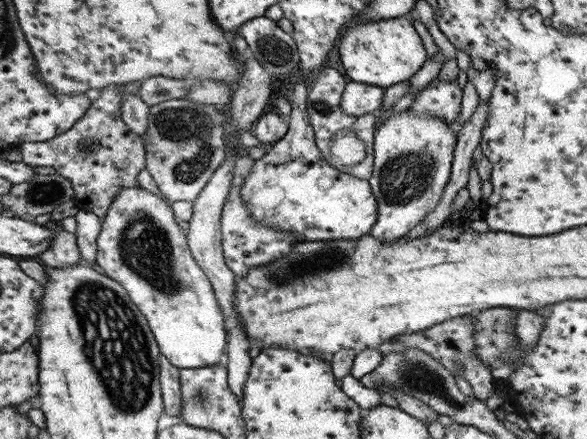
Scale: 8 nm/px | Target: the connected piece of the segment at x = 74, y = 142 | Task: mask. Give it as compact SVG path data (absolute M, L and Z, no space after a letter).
M133 81L114 87L105 87L94 101L90 101L86 112L74 121L74 124L63 133L47 141L23 142L17 148L21 153L21 161L33 167L52 167L54 173L61 175L71 183L73 190L72 202L78 210L90 211L98 218L102 218L114 200L115 194L121 188L140 188L137 184L137 174L145 169L145 150L142 138L133 133L120 116L120 95L123 92L135 94L140 81Z

